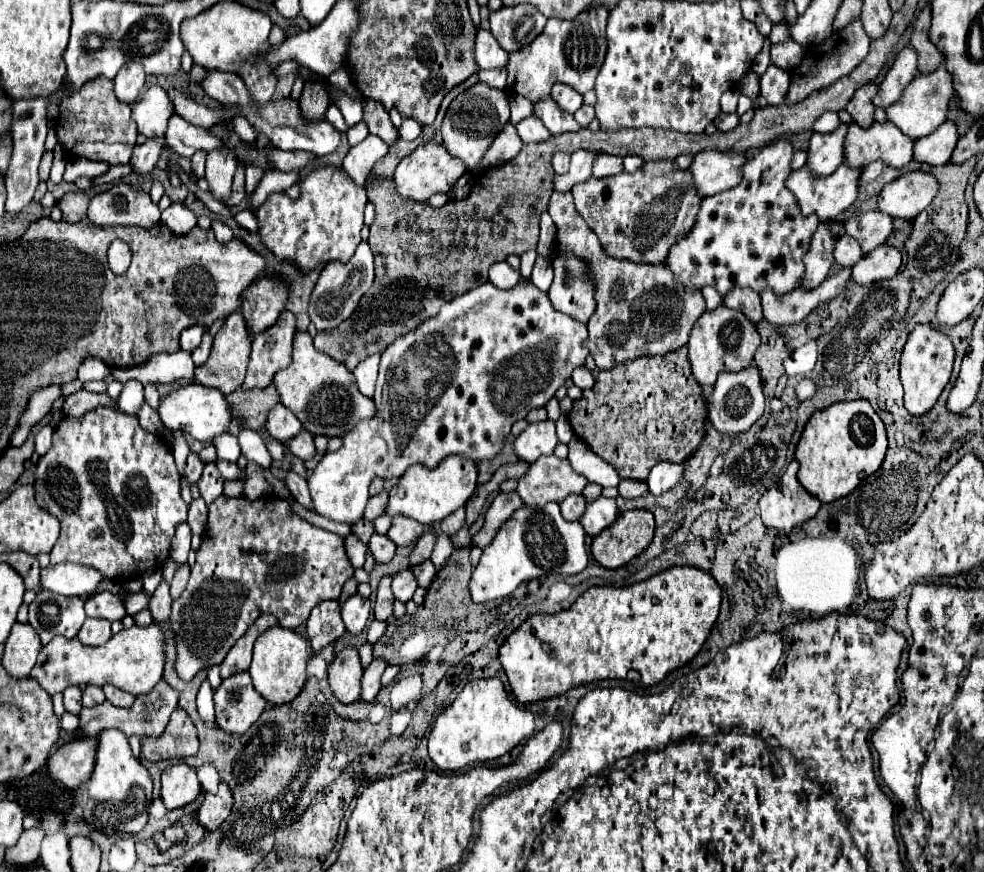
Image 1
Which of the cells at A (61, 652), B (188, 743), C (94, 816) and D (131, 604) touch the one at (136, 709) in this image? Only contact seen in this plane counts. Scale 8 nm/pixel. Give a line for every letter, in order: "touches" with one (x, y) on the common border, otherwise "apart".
A: touches (150, 689)
B: touches (167, 724)
C: touches (115, 729)
D: apart

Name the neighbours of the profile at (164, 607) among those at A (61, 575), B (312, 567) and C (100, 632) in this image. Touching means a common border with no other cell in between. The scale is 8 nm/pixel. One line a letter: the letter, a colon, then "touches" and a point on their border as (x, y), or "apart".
A: apart
B: touches (171, 610)
C: apart

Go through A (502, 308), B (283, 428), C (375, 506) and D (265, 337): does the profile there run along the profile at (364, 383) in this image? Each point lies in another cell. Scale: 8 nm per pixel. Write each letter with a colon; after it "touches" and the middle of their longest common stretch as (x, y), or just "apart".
A: touches (377, 375)
B: apart
C: apart
D: apart

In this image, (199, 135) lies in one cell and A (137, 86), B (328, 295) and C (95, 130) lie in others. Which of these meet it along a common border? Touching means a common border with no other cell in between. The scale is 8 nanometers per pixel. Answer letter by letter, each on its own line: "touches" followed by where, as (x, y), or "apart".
A: apart
B: apart
C: apart

